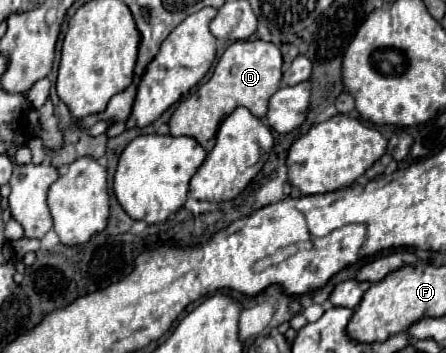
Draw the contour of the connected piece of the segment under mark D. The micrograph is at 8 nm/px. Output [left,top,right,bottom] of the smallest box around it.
[169,40,281,152]

